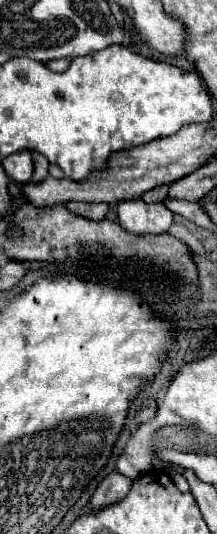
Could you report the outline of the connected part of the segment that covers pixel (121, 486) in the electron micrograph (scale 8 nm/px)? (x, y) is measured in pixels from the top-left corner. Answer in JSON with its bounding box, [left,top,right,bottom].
[91,470,133,510]

